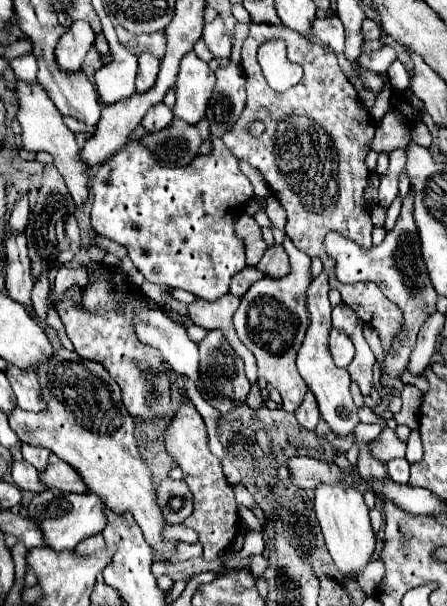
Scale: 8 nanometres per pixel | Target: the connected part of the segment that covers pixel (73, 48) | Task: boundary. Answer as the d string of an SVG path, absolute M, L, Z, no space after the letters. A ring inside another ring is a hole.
M71 22L69 30L59 38L55 48L55 60L61 72L73 74L81 70L87 50L93 46L95 32L87 22Z

